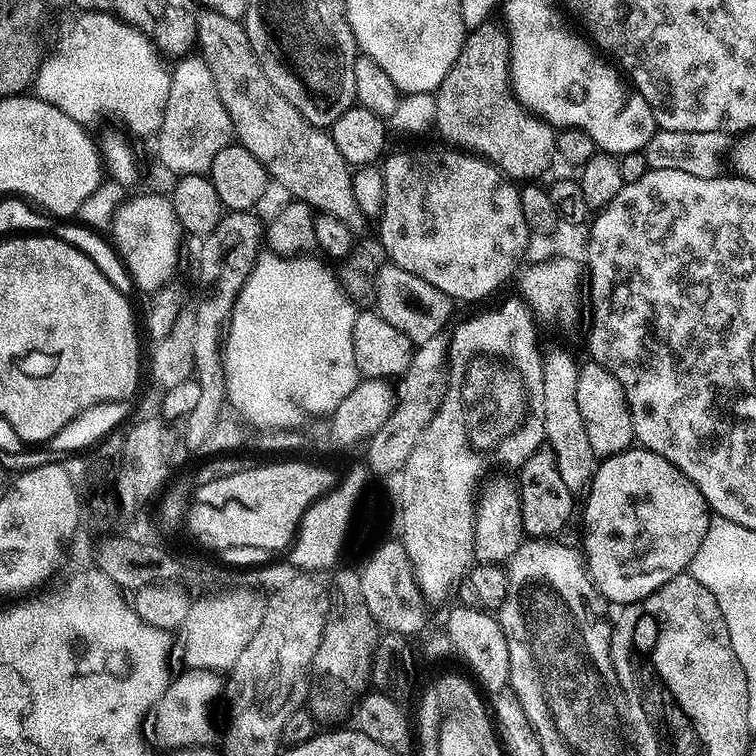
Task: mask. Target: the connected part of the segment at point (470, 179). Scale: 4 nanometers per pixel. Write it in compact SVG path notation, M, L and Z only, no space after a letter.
M452 146L440 147L444 148L396 152L383 161L384 211L378 217L380 244L391 263L410 270L410 274L418 274L430 286L438 286L453 302L484 300L512 275L512 279L517 275L520 259L528 248L530 233L522 214L520 188L487 160Z

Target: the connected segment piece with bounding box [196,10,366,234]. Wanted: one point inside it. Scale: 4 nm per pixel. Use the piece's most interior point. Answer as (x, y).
(303, 159)

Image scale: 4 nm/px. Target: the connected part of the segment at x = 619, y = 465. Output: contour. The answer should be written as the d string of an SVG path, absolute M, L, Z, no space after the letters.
M633 446L617 456L603 457L597 463L596 473L592 475L592 483L586 489L587 496L588 501L584 504L584 548L582 547L582 555L586 561L588 575L592 577L595 591L601 592L610 603L616 604L615 606L638 602L642 598L654 594L654 590L658 590L666 582L673 580L675 576L681 575L691 565L694 554L698 554L698 546L702 546L702 538L706 538L710 509L707 502L704 501L704 496L698 490L698 486L693 480L686 478L686 474L682 474L682 470L678 470L678 466L674 466L666 458L654 454L648 448Z

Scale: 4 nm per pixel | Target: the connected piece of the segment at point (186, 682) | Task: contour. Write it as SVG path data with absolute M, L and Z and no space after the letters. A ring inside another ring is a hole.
M185 667L181 676L173 675L169 679L162 698L156 703L154 715L150 720L150 732L165 750L188 748L191 746L213 745L218 736L210 732L216 724L214 704L222 700L226 684L219 671L206 668ZM221 678L221 680L220 680ZM216 738L216 741L214 741Z

